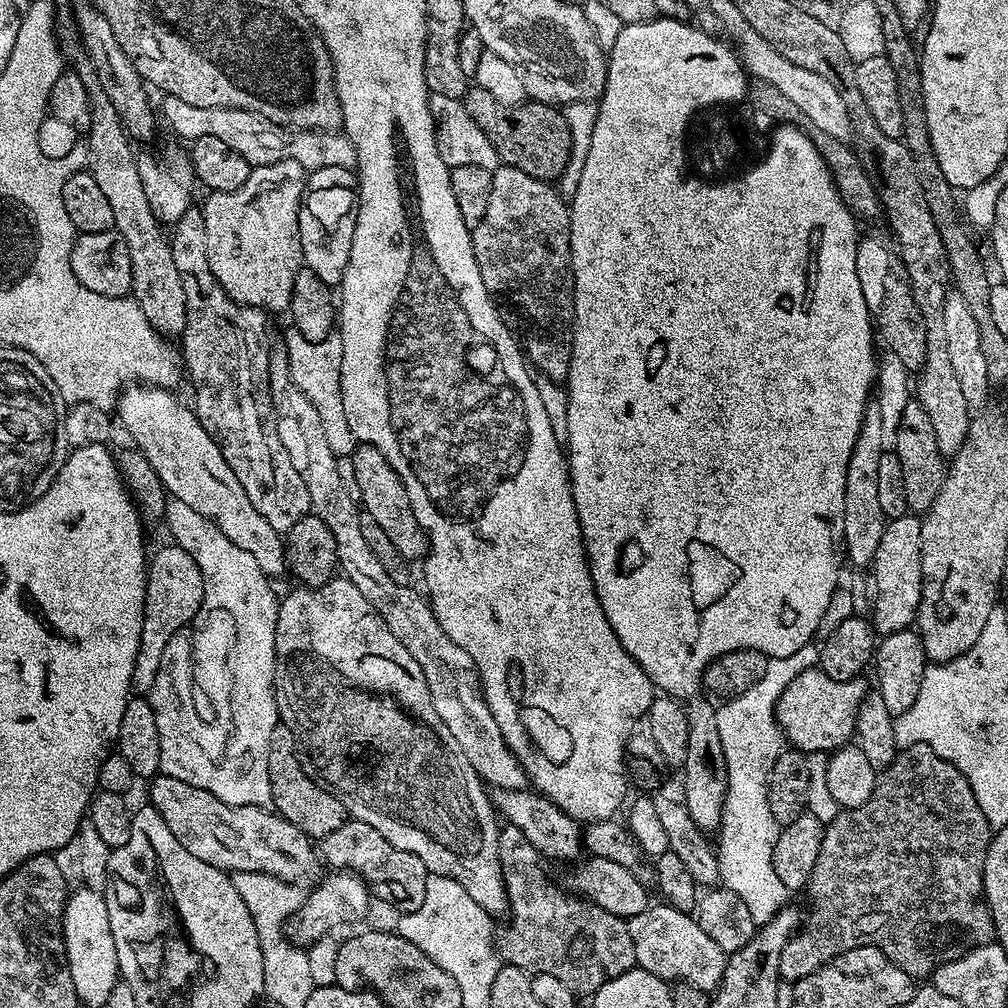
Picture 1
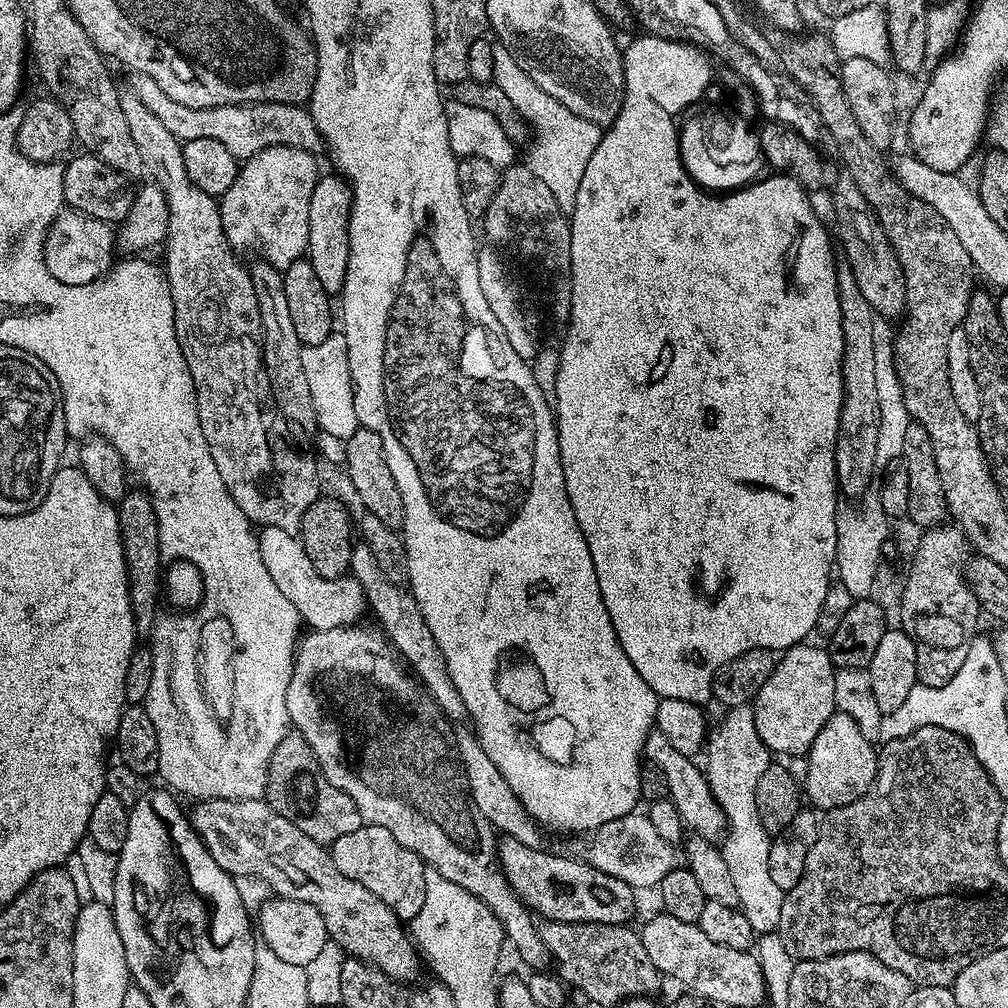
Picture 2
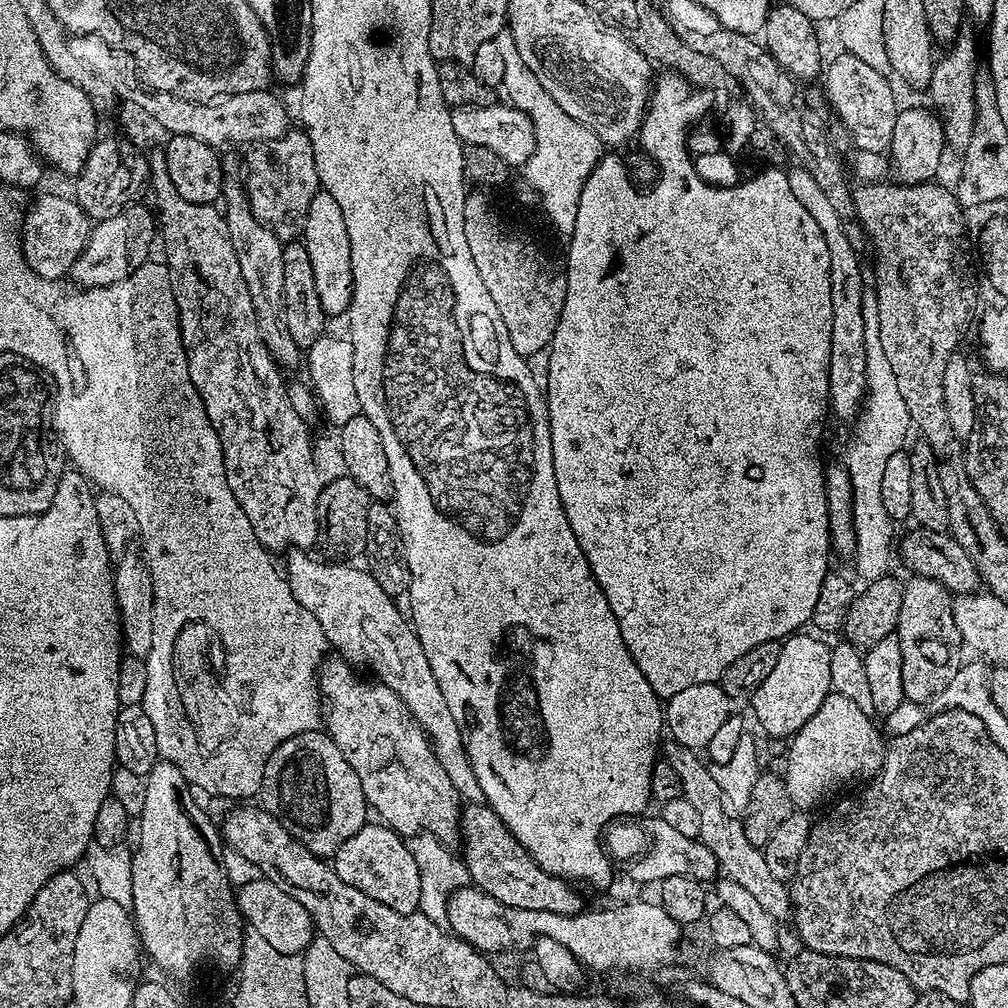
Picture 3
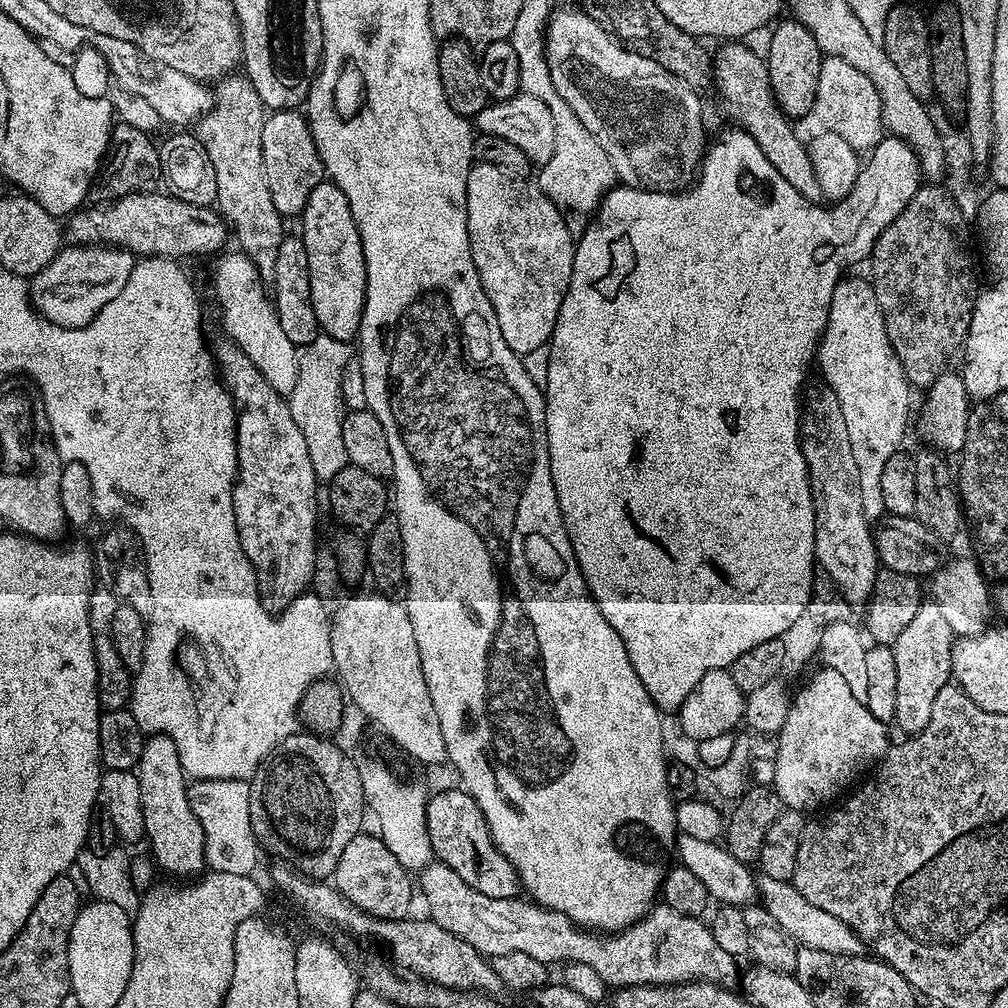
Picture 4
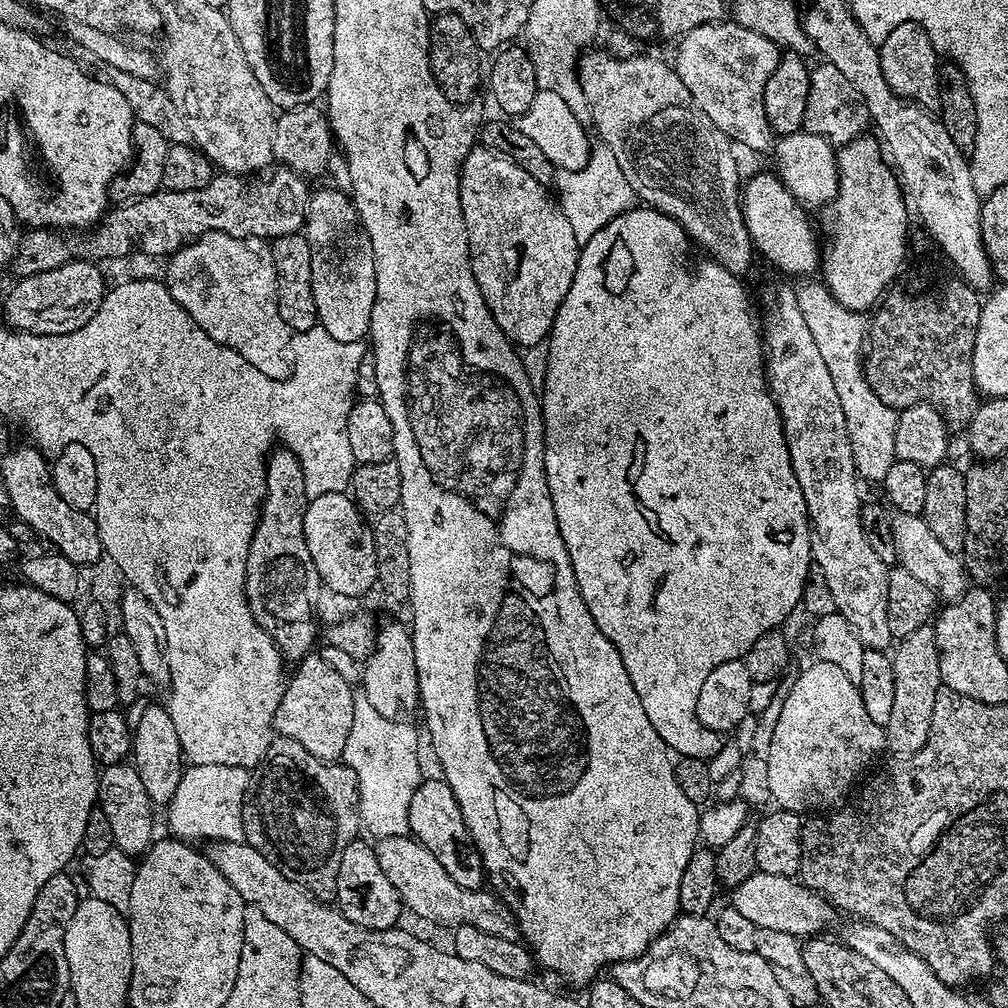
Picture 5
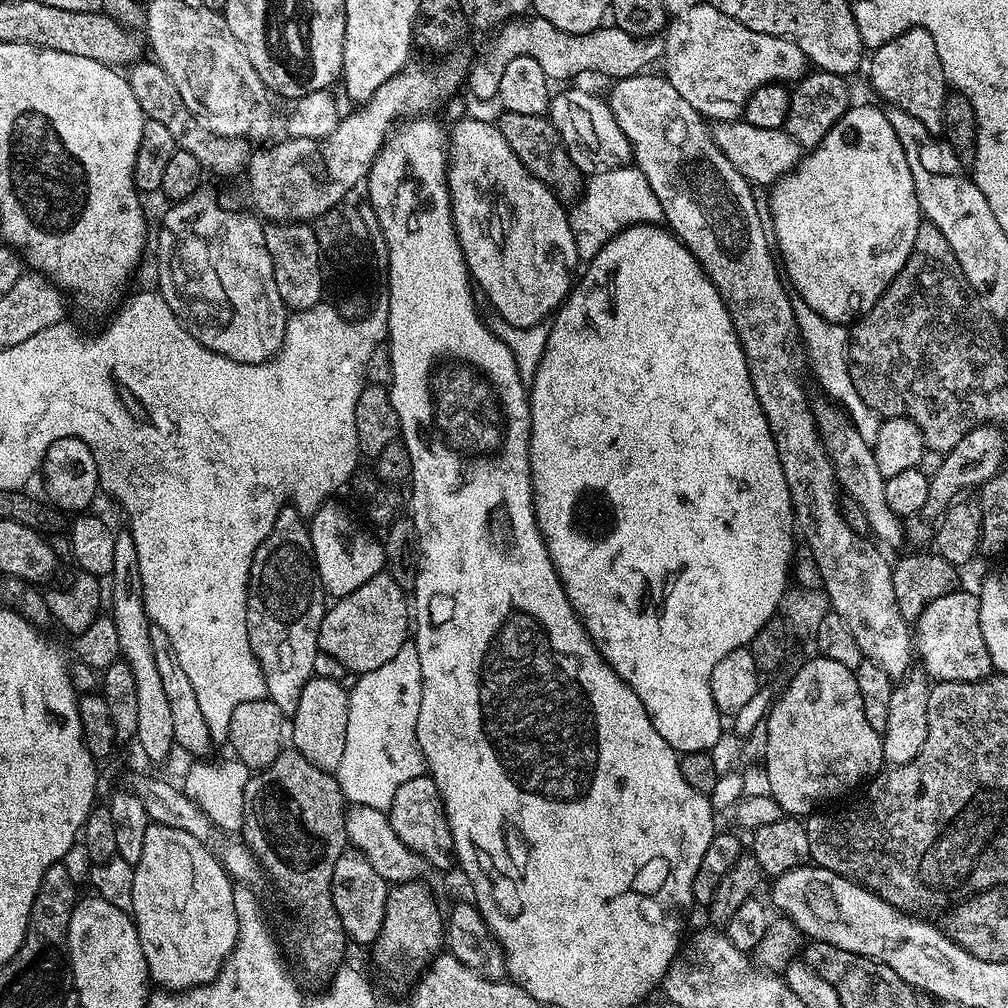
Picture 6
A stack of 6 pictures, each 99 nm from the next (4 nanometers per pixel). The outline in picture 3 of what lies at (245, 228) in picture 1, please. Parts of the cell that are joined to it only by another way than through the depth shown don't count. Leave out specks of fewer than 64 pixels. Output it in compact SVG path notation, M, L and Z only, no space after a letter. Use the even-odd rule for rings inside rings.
M290 130L282 138L255 145L249 152L252 153L248 156L246 187L252 213L280 241L299 241L304 234L310 202L314 202L314 194L321 191L314 150L307 132Z

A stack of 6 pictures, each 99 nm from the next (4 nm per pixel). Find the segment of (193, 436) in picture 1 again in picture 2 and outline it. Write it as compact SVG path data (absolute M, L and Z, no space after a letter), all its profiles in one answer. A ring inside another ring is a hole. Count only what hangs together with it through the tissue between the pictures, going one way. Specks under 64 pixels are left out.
M263 526L259 529L256 541L262 554L262 562L266 562L266 571L270 573L274 586L278 586L282 595L294 602L301 621L309 629L330 630L352 626L366 612L364 591L357 580L351 574L338 578L322 578L322 574L314 570L299 535L293 534L287 528Z

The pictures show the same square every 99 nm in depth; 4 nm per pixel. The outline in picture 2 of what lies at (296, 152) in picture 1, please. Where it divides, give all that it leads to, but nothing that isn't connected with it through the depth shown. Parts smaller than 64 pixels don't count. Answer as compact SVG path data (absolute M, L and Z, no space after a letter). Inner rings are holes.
M132 72L130 78L130 90L133 94L142 98L142 102L146 102L146 107L162 121L166 130L170 130L170 134L174 134L181 142L196 138L214 138L215 141L222 142L226 150L240 162L249 160L251 156L270 146L294 146L298 150L313 154L319 153L319 148L321 151L325 147L324 137L320 135L318 126L314 126L312 114L307 107L298 104L227 104L213 108L191 108L182 106L182 102L174 102L174 98L170 98L170 94L166 94L166 90L162 90L162 86L154 82L154 78L146 78L146 74Z

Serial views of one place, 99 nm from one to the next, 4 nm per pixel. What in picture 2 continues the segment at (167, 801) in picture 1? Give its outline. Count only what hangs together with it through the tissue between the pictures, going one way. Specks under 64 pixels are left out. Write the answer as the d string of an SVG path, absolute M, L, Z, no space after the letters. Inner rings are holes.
M201 800L195 806L197 808L190 812L192 829L200 835L200 840L206 846L206 850L210 850L214 862L218 862L218 866L222 866L222 870L226 870L233 878L241 878L240 876L255 878L259 883L267 884L276 896L294 898L298 902L310 902L310 906L314 906L318 910L318 914L322 914L322 918L326 922L329 941L336 943L344 954L366 962L371 968L376 968L382 974L389 976L391 980L412 982L412 979L419 974L420 968L422 969L422 957L416 945L412 942L409 929L394 914L394 910L390 910L390 906L386 906L386 902L382 902L382 898L370 894L370 890L366 890L366 886L362 886L362 882L354 882L354 878L346 878L346 874L342 874L342 870L338 870L338 866L334 866L334 858L325 845L314 842L314 838L308 837L307 834L302 834L302 830L298 830L298 826L294 826L294 822L290 822L290 818L282 818L270 807L267 800Z

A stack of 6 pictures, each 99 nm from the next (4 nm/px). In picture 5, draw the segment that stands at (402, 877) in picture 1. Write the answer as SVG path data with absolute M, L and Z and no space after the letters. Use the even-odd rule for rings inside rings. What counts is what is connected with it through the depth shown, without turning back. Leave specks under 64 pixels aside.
M357 838L342 850L342 862L338 866L338 882L334 897L335 907L354 926L362 926L366 930L386 930L395 928L401 923L402 905L398 890L390 883L390 878L382 874L382 866L378 866L376 849L367 839Z

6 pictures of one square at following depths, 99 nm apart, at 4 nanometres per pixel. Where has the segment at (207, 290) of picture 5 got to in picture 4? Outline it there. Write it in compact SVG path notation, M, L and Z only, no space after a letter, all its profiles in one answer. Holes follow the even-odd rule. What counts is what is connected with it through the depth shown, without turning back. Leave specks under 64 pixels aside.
M239 250L231 251L225 251L212 268L212 292L220 303L220 320L228 335L225 337L244 351L278 395L287 398L292 395L294 386L298 386L298 346L286 338L278 322L275 303L266 291L266 282L252 259Z

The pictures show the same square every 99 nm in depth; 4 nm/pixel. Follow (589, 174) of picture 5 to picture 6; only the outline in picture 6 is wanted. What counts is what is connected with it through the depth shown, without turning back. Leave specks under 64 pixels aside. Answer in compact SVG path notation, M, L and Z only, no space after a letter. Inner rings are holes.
M625 166L589 175L578 202L570 208L577 257L581 261L591 262L602 246L606 246L606 242L622 230L633 228L636 224L659 225L663 218L662 202L658 202L654 190L650 190L650 182L646 182L639 168Z

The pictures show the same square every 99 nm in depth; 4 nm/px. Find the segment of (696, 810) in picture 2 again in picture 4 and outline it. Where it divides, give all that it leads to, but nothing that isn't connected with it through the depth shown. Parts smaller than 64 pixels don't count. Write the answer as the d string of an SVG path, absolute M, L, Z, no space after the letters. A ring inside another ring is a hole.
M761 875L758 880L758 900L774 923L782 926L782 930L786 930L786 934L790 934L790 938L801 948L826 950L826 954L843 956L858 956L865 951L864 941L857 936L853 928L834 918L834 914L826 914L826 910L814 906L814 902L806 902L795 884L787 880Z

